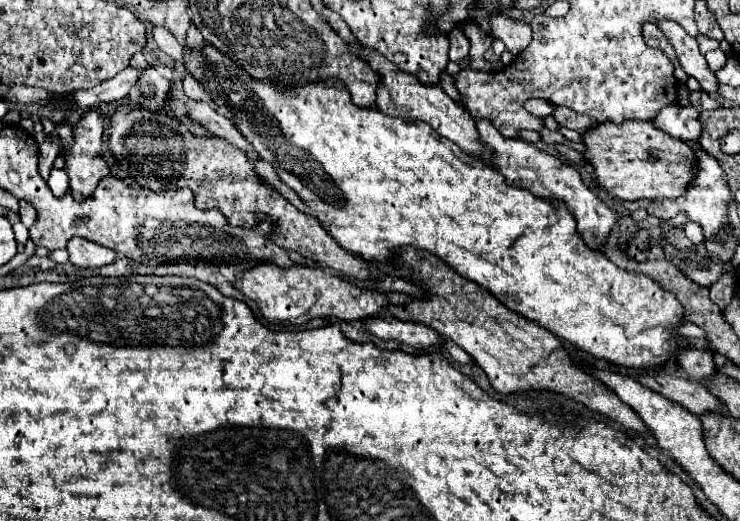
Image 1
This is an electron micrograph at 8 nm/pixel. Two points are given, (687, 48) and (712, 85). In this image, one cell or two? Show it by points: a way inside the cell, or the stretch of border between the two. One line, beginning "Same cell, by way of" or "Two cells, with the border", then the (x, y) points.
Same cell, by way of (688, 56), (712, 82)

